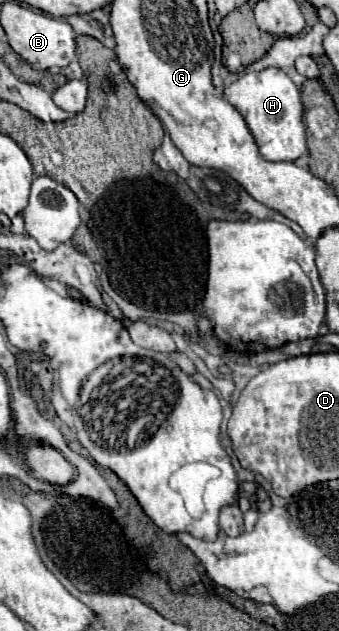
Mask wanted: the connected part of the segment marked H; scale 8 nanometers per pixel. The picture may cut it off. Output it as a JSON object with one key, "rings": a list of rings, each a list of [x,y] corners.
{"rings":[[[264,69],[260,73],[244,73],[238,81],[228,85],[222,95],[232,103],[246,119],[260,153],[266,161],[294,161],[308,153],[306,149],[306,127],[304,127],[304,105],[298,87],[280,69]]]}

